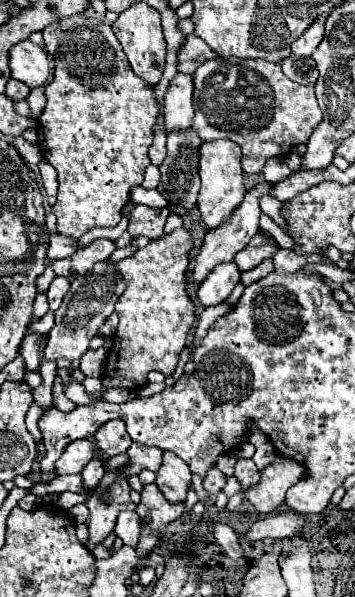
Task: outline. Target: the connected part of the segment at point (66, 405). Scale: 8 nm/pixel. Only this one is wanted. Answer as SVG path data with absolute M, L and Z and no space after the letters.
M57 375L53 384L53 406L58 409L58 411L66 411L66 413L70 413L70 411L74 411L74 403L64 395L64 389L62 387L62 380Z

